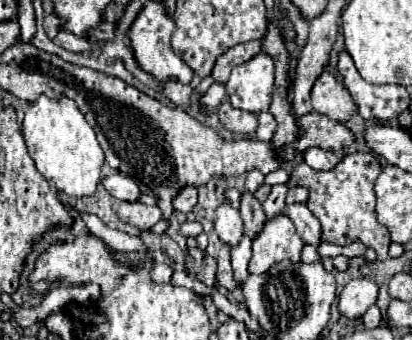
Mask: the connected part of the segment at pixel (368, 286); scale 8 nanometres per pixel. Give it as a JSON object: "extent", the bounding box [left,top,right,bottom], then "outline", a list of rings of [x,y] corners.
{"extent":[338,277,378,319],"outline":[[[364,277],[354,279],[342,289],[338,297],[338,311],[346,319],[362,317],[368,311],[368,307],[376,303],[376,295],[378,295],[378,287],[372,279],[364,279]]]}

